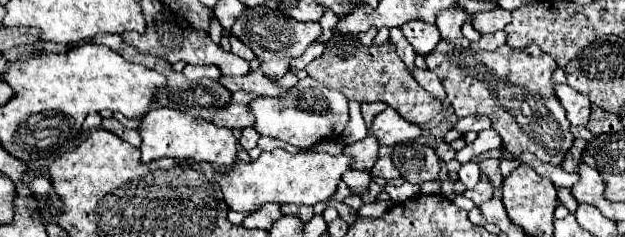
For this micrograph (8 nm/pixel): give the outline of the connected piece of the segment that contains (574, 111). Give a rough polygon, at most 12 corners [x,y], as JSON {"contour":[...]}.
{"contour":[[555,84],[571,126],[585,126],[591,102],[569,84]]}

